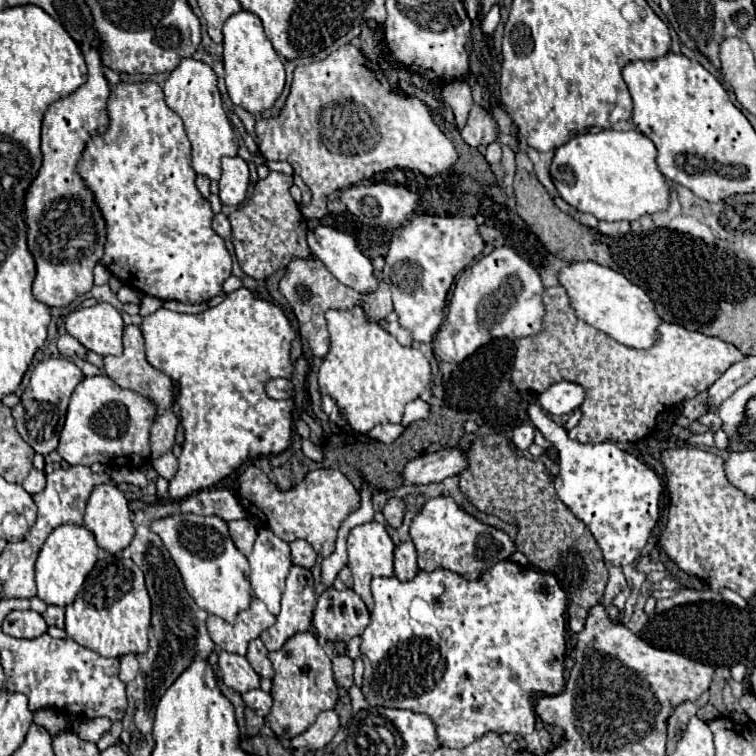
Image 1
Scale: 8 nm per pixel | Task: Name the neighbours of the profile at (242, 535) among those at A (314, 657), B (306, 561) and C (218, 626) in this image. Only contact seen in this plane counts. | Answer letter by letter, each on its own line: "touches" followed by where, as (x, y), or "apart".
A: apart
B: apart
C: apart

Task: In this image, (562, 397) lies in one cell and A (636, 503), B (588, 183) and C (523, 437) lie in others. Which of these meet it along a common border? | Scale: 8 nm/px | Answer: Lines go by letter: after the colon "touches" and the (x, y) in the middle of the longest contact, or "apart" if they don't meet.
A: touches (540, 406)
B: apart
C: apart

